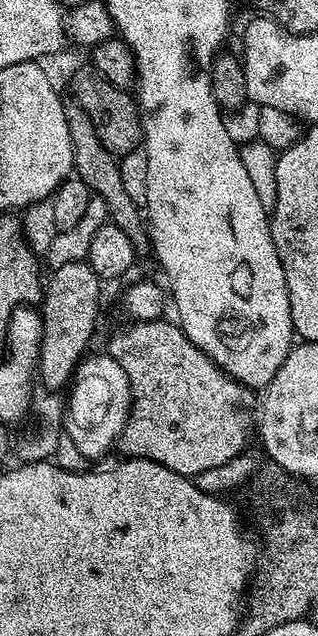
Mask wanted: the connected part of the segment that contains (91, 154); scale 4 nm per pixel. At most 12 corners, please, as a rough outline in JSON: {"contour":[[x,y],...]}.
{"contour":[[65,104],[74,175],[103,198],[110,223],[141,255],[151,245],[118,159],[91,118]]}

